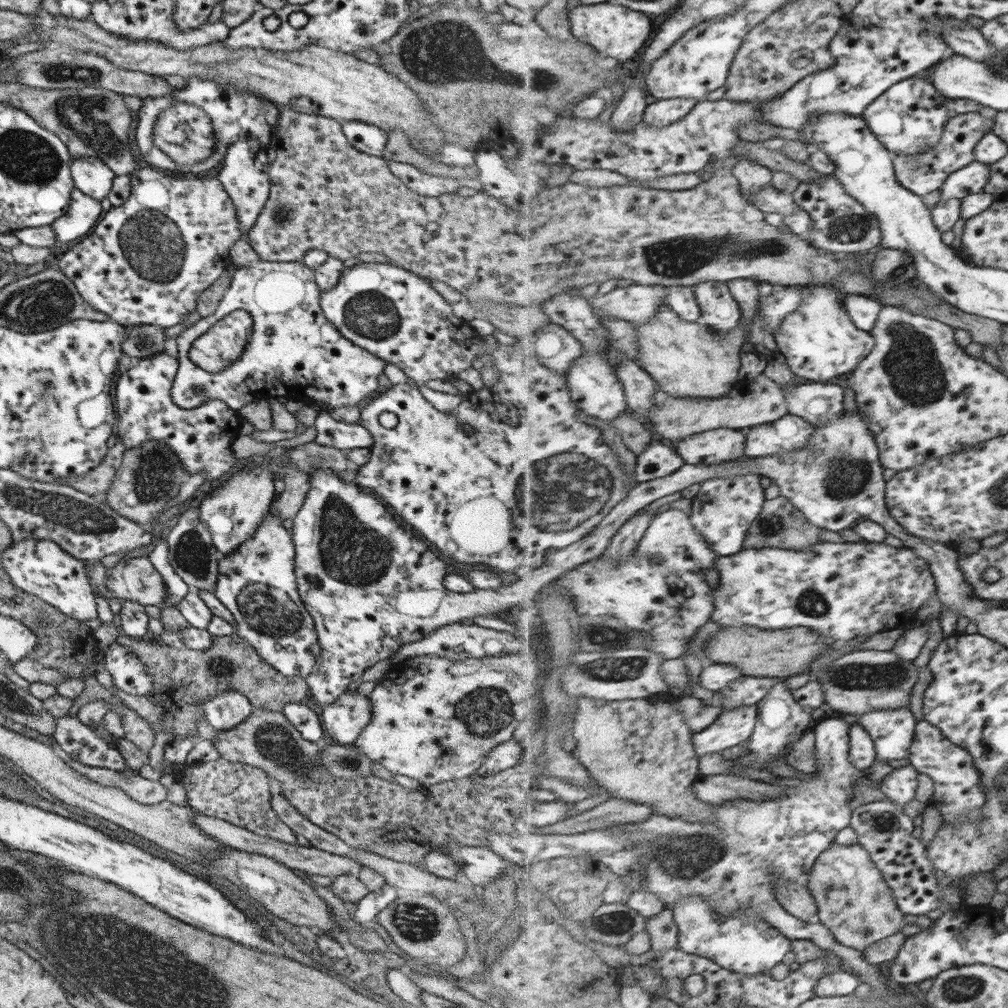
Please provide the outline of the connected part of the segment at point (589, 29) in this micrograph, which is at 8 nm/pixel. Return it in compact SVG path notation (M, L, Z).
M611 2L579 5L571 10L563 22L571 29L572 35L580 42L593 46L598 52L606 53L617 61L627 62L645 46L653 34L649 15L631 10L623 5Z

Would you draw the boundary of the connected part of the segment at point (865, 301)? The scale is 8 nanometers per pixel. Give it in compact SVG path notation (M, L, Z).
M849 293L842 295L842 301L857 328L867 332L875 328L883 303L868 295L853 295Z

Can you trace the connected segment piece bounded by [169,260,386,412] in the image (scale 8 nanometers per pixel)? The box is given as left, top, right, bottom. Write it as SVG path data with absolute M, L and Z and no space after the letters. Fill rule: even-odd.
M258 260L247 267L234 270L229 285L220 298L216 309L184 329L174 339L177 348L178 367L171 383L169 398L181 409L193 409L217 400L237 412L251 402L285 397L304 403L323 403L329 409L351 406L356 409L380 390L377 377L383 373L386 362L363 350L359 345L343 338L341 333L324 317L318 300L320 292L314 283L314 274L301 261L267 262ZM234 310L246 310L252 318L252 331L241 356L226 366L223 371L209 373L195 366L188 357L190 344L201 336L216 320Z

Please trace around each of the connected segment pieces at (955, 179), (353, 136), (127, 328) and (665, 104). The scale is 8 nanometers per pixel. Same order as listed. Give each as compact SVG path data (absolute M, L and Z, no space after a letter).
M976 160L965 168L961 168L949 179L941 190L942 200L951 200L952 198L965 198L972 194L979 194L989 184L991 178L991 164L985 164Z
M347 120L340 122L340 129L355 150L369 156L382 156L386 135L380 128L356 120Z
M152 324L123 325L126 337L120 342L123 355L135 360L164 352L165 337L160 326Z
M696 98L651 100L650 105L646 108L643 121L655 128L669 126L674 122L683 120L695 108L697 103L699 103L699 100Z

